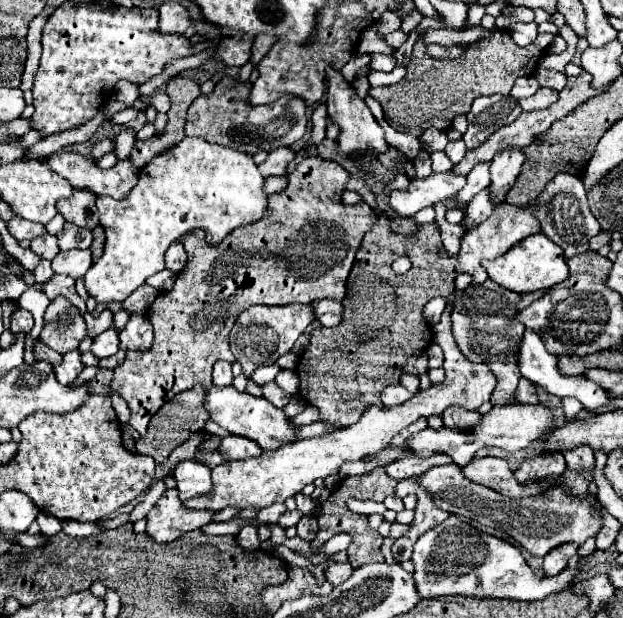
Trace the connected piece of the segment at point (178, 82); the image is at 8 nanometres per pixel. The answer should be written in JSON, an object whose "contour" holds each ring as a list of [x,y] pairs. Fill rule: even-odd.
{"contour":[[[177,75],[167,83],[167,95],[171,97],[171,109],[169,109],[169,121],[167,121],[167,133],[163,135],[165,141],[179,141],[185,137],[185,117],[187,117],[187,107],[201,95],[199,83],[185,77]],[[173,129],[179,129],[181,133],[173,133]]]}

